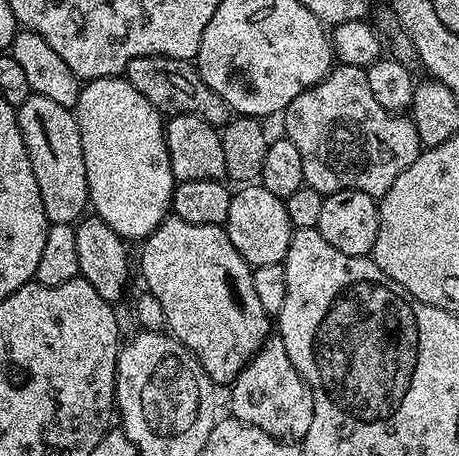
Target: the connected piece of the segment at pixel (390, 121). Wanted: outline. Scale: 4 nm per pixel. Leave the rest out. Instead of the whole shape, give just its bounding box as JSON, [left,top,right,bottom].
[280,65,424,200]

